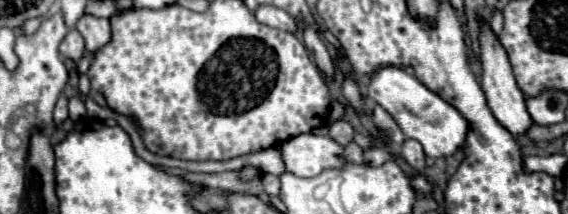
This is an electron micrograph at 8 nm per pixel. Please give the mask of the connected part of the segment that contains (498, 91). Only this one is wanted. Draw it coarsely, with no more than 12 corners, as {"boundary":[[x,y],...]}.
{"boundary":[[479,21],[481,89],[511,135],[533,125],[505,47]]}

